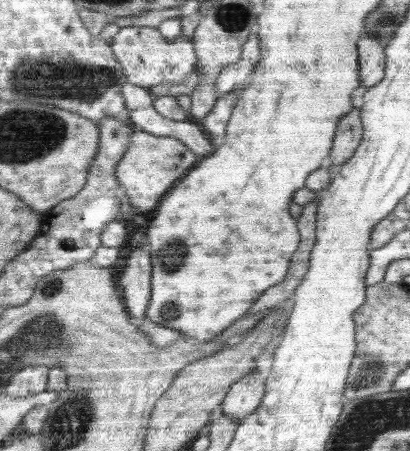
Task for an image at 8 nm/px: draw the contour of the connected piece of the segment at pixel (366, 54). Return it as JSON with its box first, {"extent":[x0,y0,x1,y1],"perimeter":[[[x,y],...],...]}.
{"extent":[359,35,386,86],"perimeter":[[[364,35],[359,43],[361,86],[375,86],[384,76],[386,54],[384,46],[373,35]]]}

